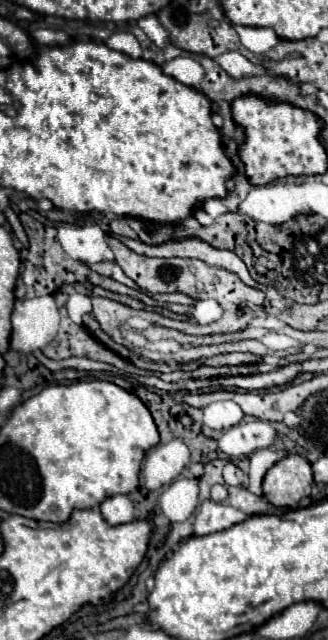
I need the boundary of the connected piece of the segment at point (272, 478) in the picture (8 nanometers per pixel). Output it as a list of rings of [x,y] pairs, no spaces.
[[[297,454],[285,456],[281,462],[271,466],[271,470],[263,478],[263,496],[273,506],[295,508],[299,500],[311,496],[311,490],[311,464]]]

